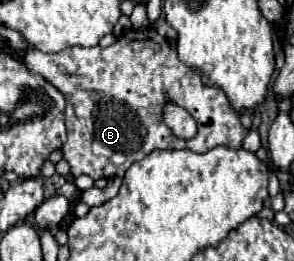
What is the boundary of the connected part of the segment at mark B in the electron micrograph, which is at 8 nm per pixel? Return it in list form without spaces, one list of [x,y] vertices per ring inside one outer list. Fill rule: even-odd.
[[[152,27],[132,29],[110,47],[68,47],[54,55],[28,49],[24,63],[30,73],[54,83],[66,97],[68,141],[62,153],[74,177],[124,177],[134,161],[144,159],[154,149],[192,149],[196,153],[218,145],[240,149],[248,135],[248,129],[242,127],[226,95],[214,85],[204,85],[200,75],[188,69]],[[168,101],[184,107],[196,119],[198,135],[190,141],[178,139],[170,127],[158,127],[158,105]],[[88,147],[92,155],[86,155]]]

